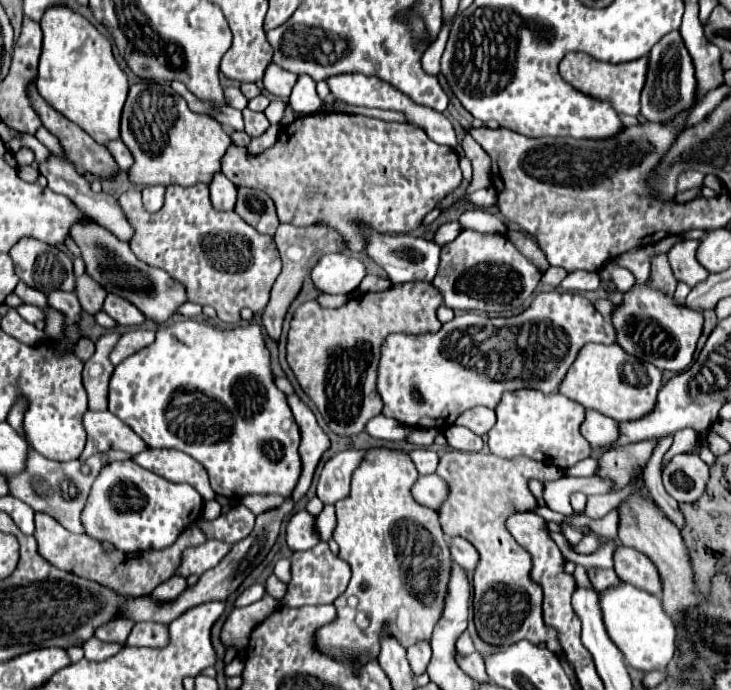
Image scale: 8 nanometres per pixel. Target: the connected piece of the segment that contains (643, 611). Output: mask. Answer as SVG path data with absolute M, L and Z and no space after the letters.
M620 582L618 586L606 588L598 596L598 604L602 608L602 620L610 640L622 650L626 664L644 672L664 670L670 658L674 656L674 638L676 628L672 618L664 612L662 600L646 590L640 590L628 582Z

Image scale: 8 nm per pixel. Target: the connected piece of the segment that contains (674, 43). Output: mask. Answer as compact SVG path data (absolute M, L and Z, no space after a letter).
M672 30L664 38L660 38L648 54L648 72L640 98L640 114L650 122L666 122L670 120L670 108L688 108L694 102L694 90L694 64L680 32Z

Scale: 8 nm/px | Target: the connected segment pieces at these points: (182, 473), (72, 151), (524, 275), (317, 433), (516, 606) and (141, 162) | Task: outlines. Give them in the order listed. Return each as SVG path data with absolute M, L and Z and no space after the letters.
M148 448L134 456L134 462L172 482L188 482L200 492L204 501L212 500L216 496L214 490L210 488L206 470L196 460L190 460L190 456L186 456L184 452Z
M34 84L28 86L28 98L30 98L30 102L32 102L32 108L38 112L42 126L44 126L50 134L54 134L54 136L60 140L60 146L62 146L66 158L68 158L78 170L88 172L88 174L92 174L92 176L96 176L96 178L116 178L116 174L120 172L120 168L118 168L118 164L114 162L114 158L112 158L112 154L108 152L106 146L96 144L82 128L78 128L76 124L72 124L70 120L66 120L66 118L62 118L58 112L54 112L54 110L50 108L50 104L46 104L46 102L40 98L40 94L36 92L36 86L34 86Z
M460 230L458 237L451 243L442 246L438 274L434 286L442 290L444 304L452 310L480 310L480 312L508 312L522 308L524 302L532 296L540 282L542 272L522 254L504 234L482 234L478 230Z
M290 394L286 396L288 398L288 406L294 414L294 420L300 428L300 460L302 460L302 476L292 492L292 498L298 502L310 488L312 484L312 476L314 476L314 470L322 458L322 454L328 450L330 446L330 440L328 436L324 434L324 430L318 426L316 422L316 416L312 414L312 410L308 406L302 404L302 400L296 396L296 394Z
M448 450L442 454L436 474L448 484L448 498L438 508L440 524L444 534L450 536L462 536L474 544L474 548L480 554L478 566L474 570L472 586L474 586L474 624L478 630L478 636L492 644L492 646L510 646L520 640L528 640L532 644L544 642L548 650L562 652L560 644L556 640L556 632L552 628L546 628L542 620L542 590L530 580L530 554L518 546L518 542L506 532L506 516L512 516L514 512L528 512L536 508L536 498L528 490L528 480L536 478L540 482L556 480L564 472L552 464L544 464L538 460L532 460L528 456L516 456L510 460L498 458L494 454L482 454L482 452L458 452Z
M138 82L130 86L122 112L122 142L134 156L130 180L142 188L144 184L208 184L214 172L220 172L220 158L232 144L220 122L204 114L194 114L168 82Z

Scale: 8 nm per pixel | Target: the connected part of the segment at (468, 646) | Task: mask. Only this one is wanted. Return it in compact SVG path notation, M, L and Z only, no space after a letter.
M465 631L456 642L456 650L462 652L462 654L470 654L470 652L475 652L475 647L473 641L468 633Z

